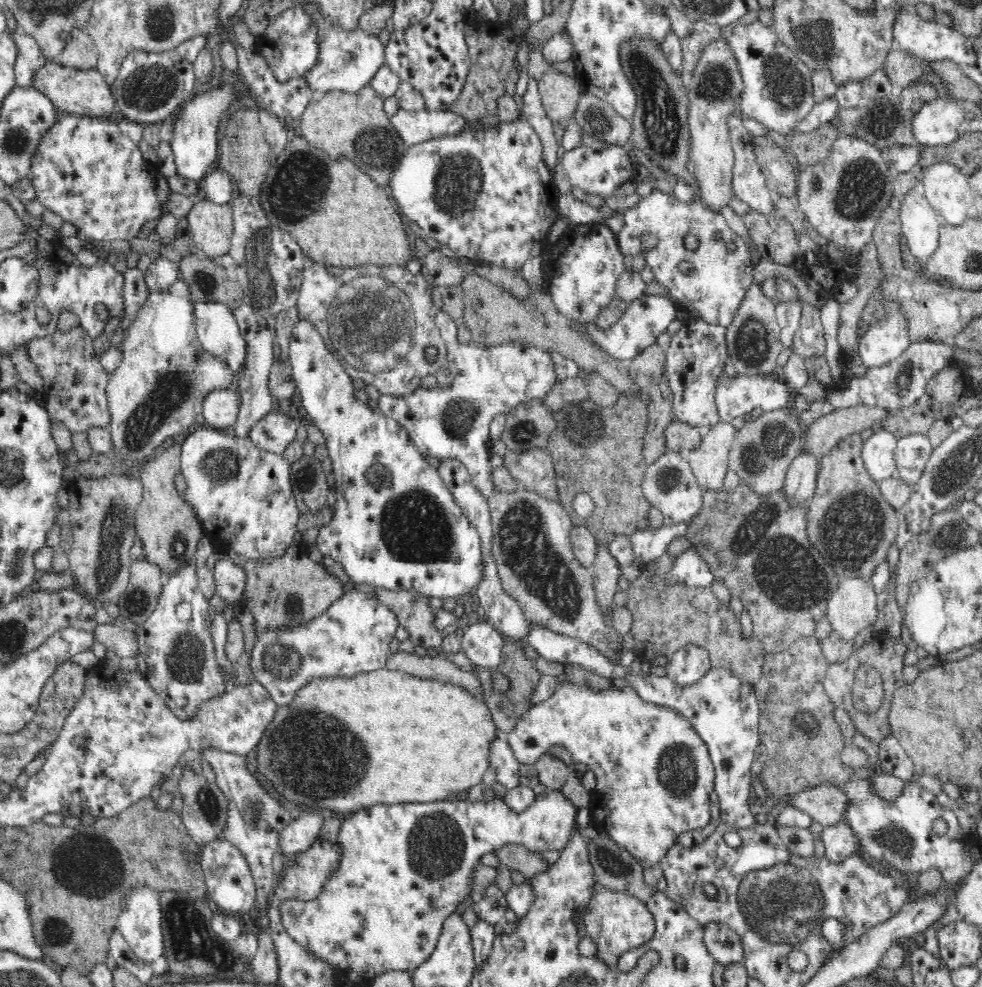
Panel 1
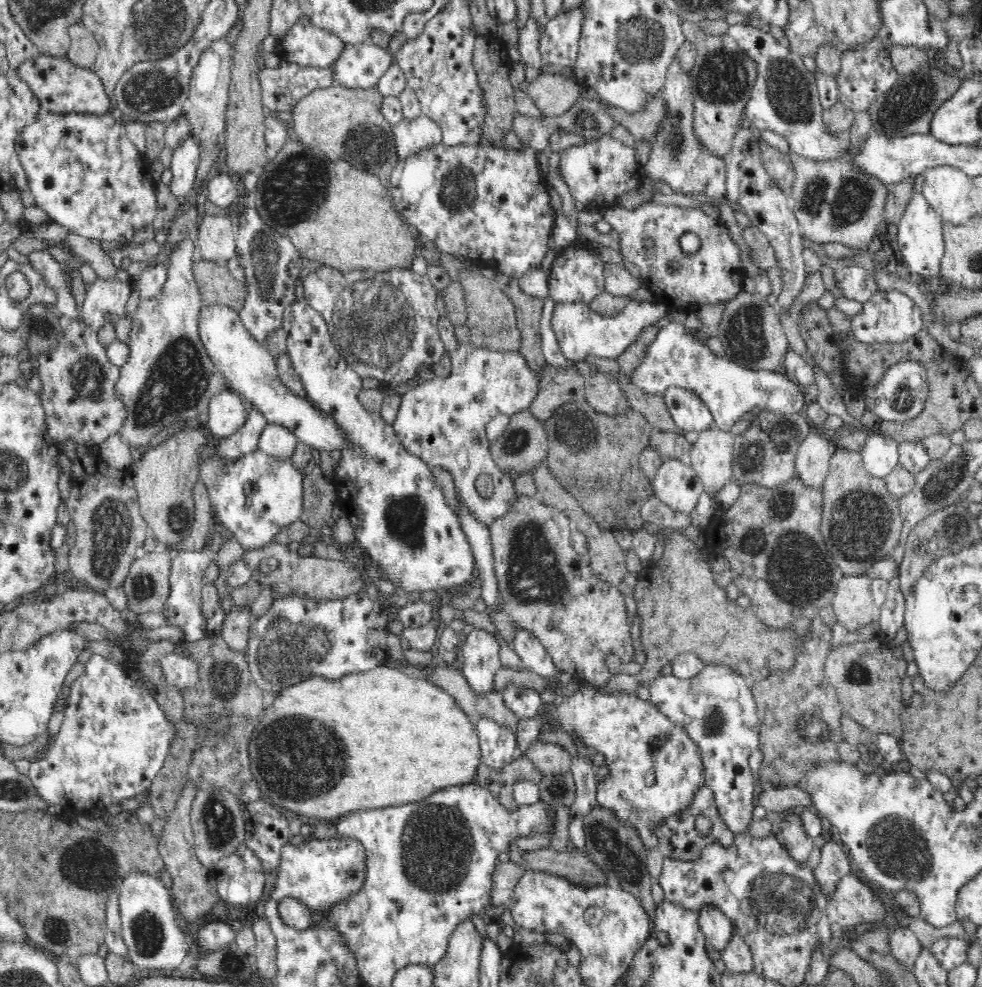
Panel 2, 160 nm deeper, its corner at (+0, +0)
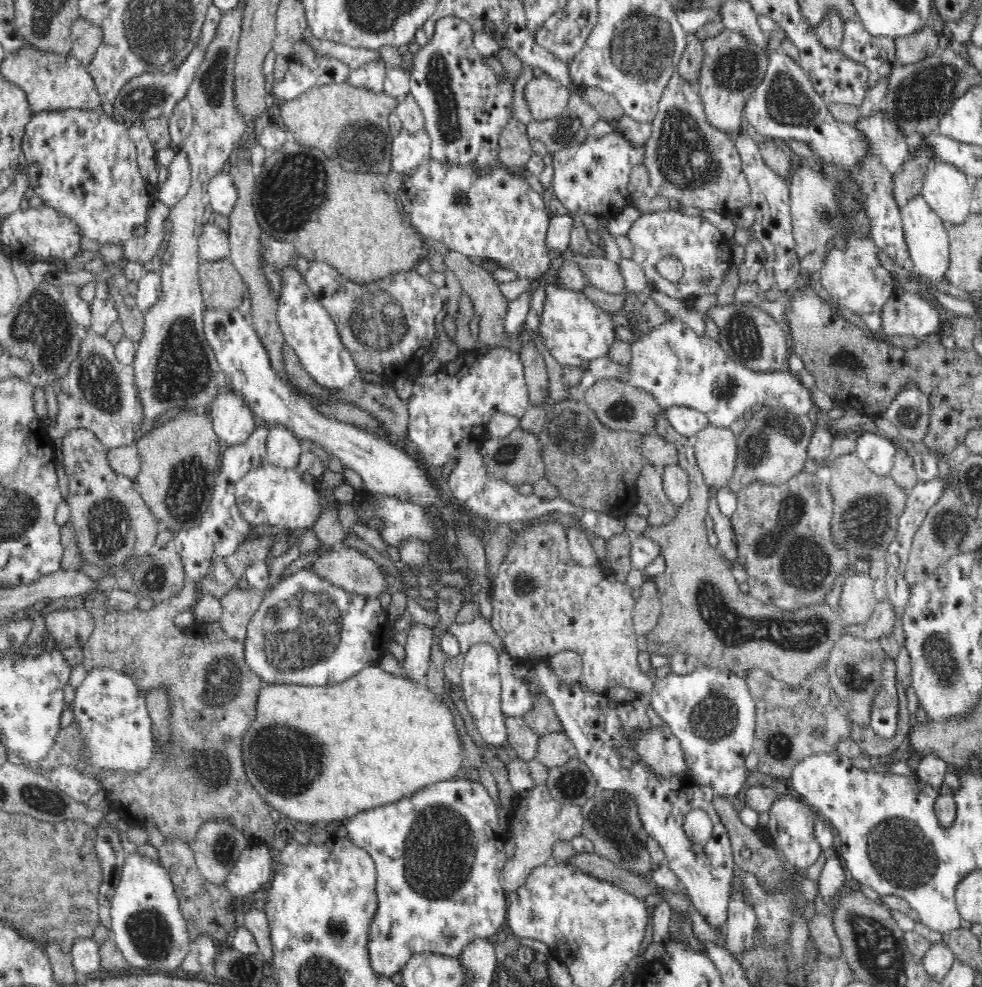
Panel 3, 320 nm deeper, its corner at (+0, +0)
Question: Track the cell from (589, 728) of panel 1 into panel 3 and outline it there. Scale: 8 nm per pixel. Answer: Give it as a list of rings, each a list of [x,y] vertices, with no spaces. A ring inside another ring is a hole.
[[[666,724],[652,728],[648,734],[640,734],[635,749],[640,760],[650,764],[660,778],[688,773],[678,737]]]

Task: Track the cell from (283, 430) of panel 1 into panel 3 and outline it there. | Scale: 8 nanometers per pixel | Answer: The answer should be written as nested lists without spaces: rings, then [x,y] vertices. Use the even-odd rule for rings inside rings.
[[[268,427],[267,460],[274,466],[298,470],[303,450],[297,436],[285,427]]]

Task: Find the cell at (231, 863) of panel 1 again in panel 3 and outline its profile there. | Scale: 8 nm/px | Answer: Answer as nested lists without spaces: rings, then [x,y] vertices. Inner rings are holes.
[[[266,842],[250,844],[236,862],[225,885],[235,898],[245,897],[268,885],[272,876],[272,855]]]

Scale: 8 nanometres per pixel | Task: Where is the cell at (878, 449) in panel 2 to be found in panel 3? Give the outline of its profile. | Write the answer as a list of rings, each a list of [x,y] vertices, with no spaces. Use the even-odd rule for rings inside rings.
[[[860,436],[856,439],[854,453],[878,477],[890,476],[896,454],[893,440],[888,437]]]

